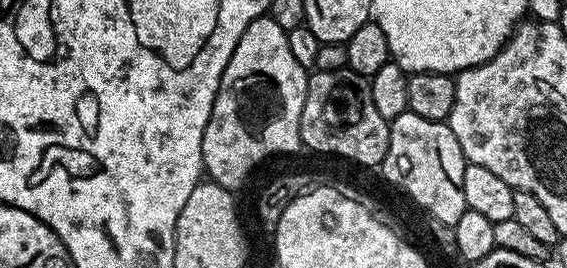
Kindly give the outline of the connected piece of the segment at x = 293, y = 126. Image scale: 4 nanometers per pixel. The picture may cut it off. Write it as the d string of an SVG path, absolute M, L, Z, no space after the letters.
M262 16L251 20L251 24L247 24L247 32L239 36L239 44L235 44L231 60L227 60L215 104L203 132L204 173L223 188L230 190L239 176L257 170L260 162L272 154L293 154L302 149L301 117L303 104L307 100L310 71L299 64L299 60L295 60L291 47L287 44L288 35L288 30L279 28L273 18Z

